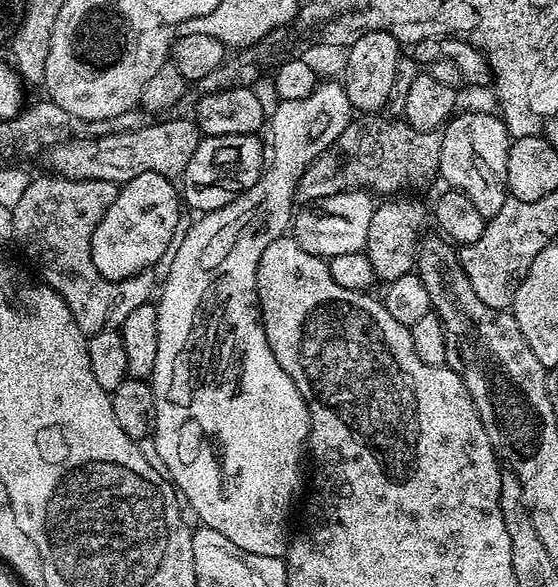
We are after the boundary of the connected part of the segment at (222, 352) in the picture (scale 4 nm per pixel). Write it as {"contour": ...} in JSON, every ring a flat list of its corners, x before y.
{"contour":[[322,81,311,92,311,96,303,96,303,100,278,101,275,112,267,122,267,130,273,133,273,150,271,146,271,157,262,169,260,180,242,194,233,197,224,206,220,206,218,210,202,213,198,217,201,219,186,234,184,231,180,235,179,241,168,259,168,262,170,261,169,275,165,278,165,291,162,292,161,299,159,299,159,294,155,302,159,316,159,353,155,359,155,372,151,379,155,392,155,412,157,413,151,443,153,442,154,448,157,449,158,459,156,458,156,461,163,467,164,473,171,479,174,487,179,491,180,497,187,503,188,509,190,506,197,513,196,521,200,525,215,528,215,532,223,532,223,536,227,536,227,540,239,544,239,548,243,548,243,552,255,552,255,556,284,559,285,551,289,549,291,537,289,509,293,506,293,497,296,496,297,485,301,482,301,461,306,461,307,458,309,429,311,428,307,404,303,400,299,388,291,380,291,376,287,376,287,372,283,372,283,368,279,368,279,360,275,360,275,352,271,352,265,325,261,322,261,308,257,300,257,265,263,252,267,252,267,244,271,244,271,240,282,237,290,229,295,213,297,185,303,172,324,150,331,148,331,144,335,144,335,140,339,140,339,132,343,132,343,128,347,128,347,124,352,122,354,117,353,105,350,104,345,87,340,81]]}

